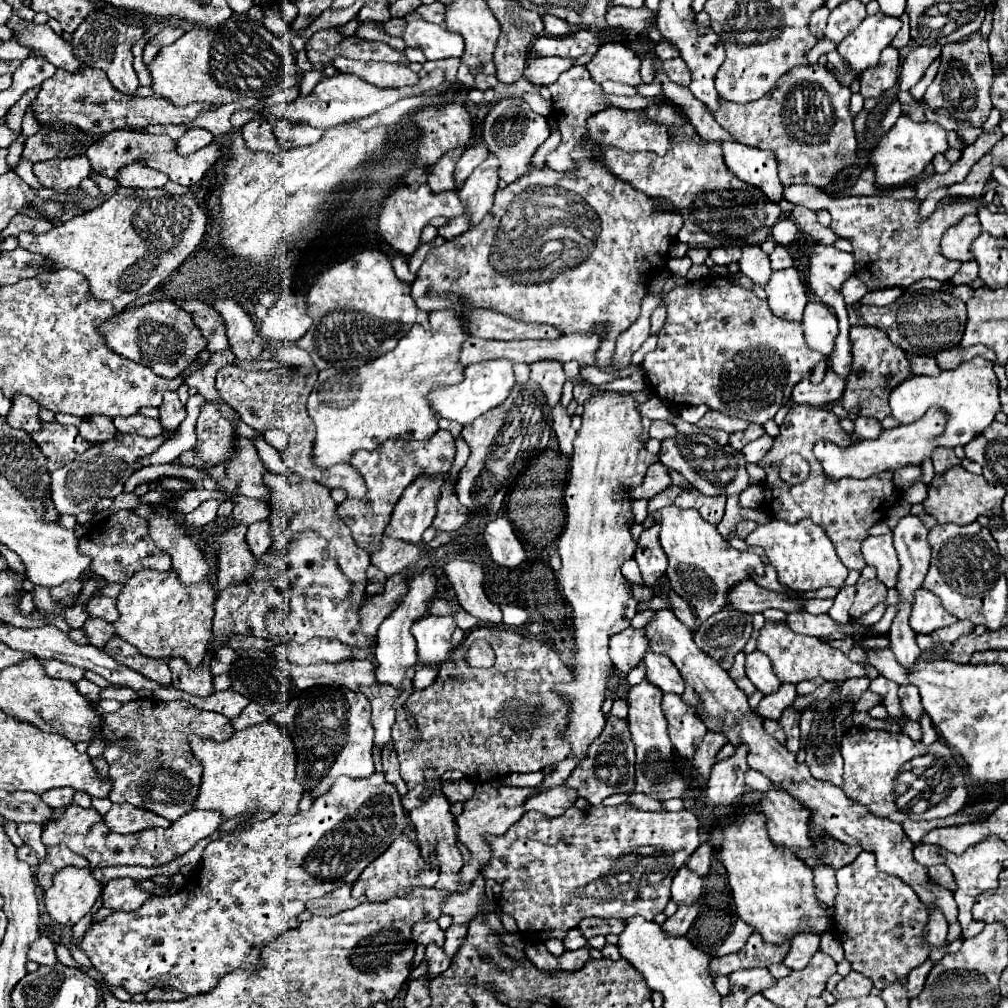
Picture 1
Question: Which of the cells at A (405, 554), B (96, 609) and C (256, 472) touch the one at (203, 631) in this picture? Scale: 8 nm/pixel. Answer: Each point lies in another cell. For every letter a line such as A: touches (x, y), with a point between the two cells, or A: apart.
A: apart
B: touches (117, 611)
C: apart

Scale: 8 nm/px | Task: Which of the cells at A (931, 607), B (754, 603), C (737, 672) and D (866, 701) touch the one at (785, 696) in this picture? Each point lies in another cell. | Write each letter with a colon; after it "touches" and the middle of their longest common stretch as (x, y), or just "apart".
A: apart
B: apart
C: apart
D: apart

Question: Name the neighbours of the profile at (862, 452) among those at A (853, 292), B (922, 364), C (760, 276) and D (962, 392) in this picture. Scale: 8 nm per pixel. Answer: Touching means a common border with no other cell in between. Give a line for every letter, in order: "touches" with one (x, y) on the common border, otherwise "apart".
A: apart
B: apart
C: apart
D: touches (924, 413)

